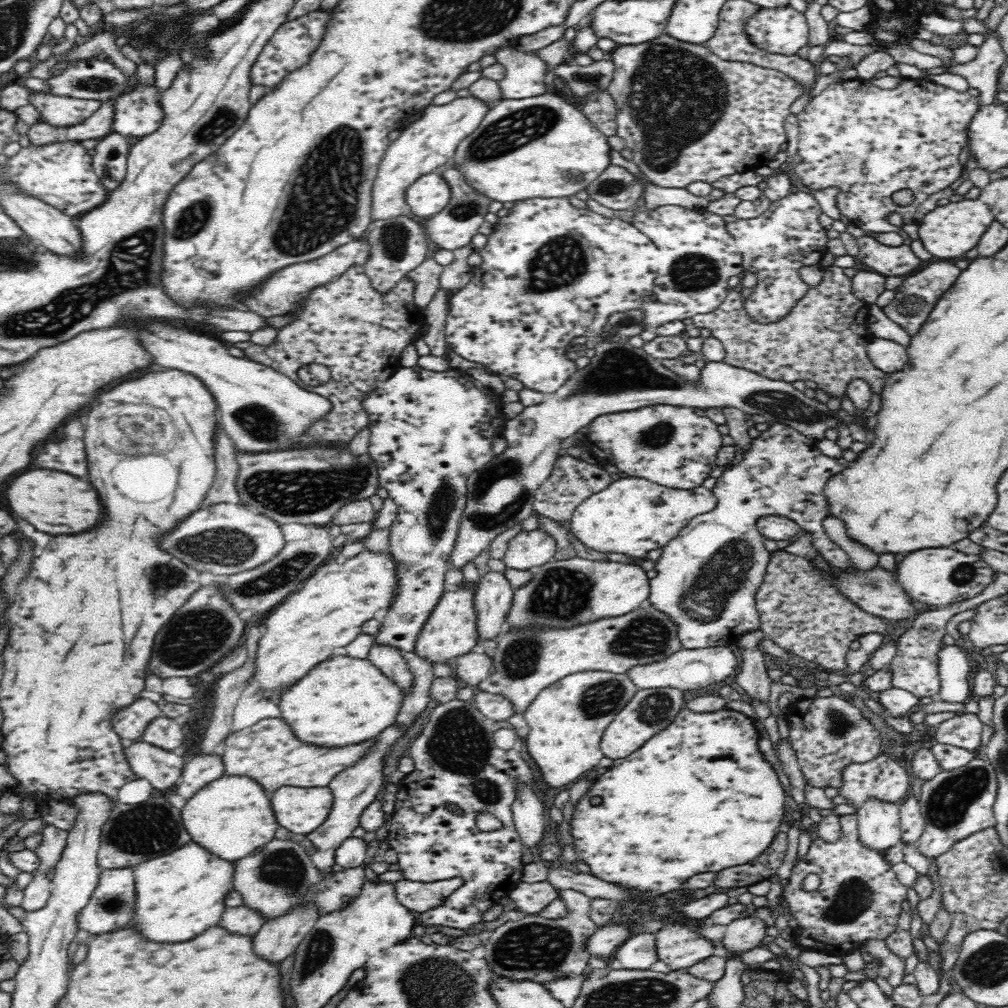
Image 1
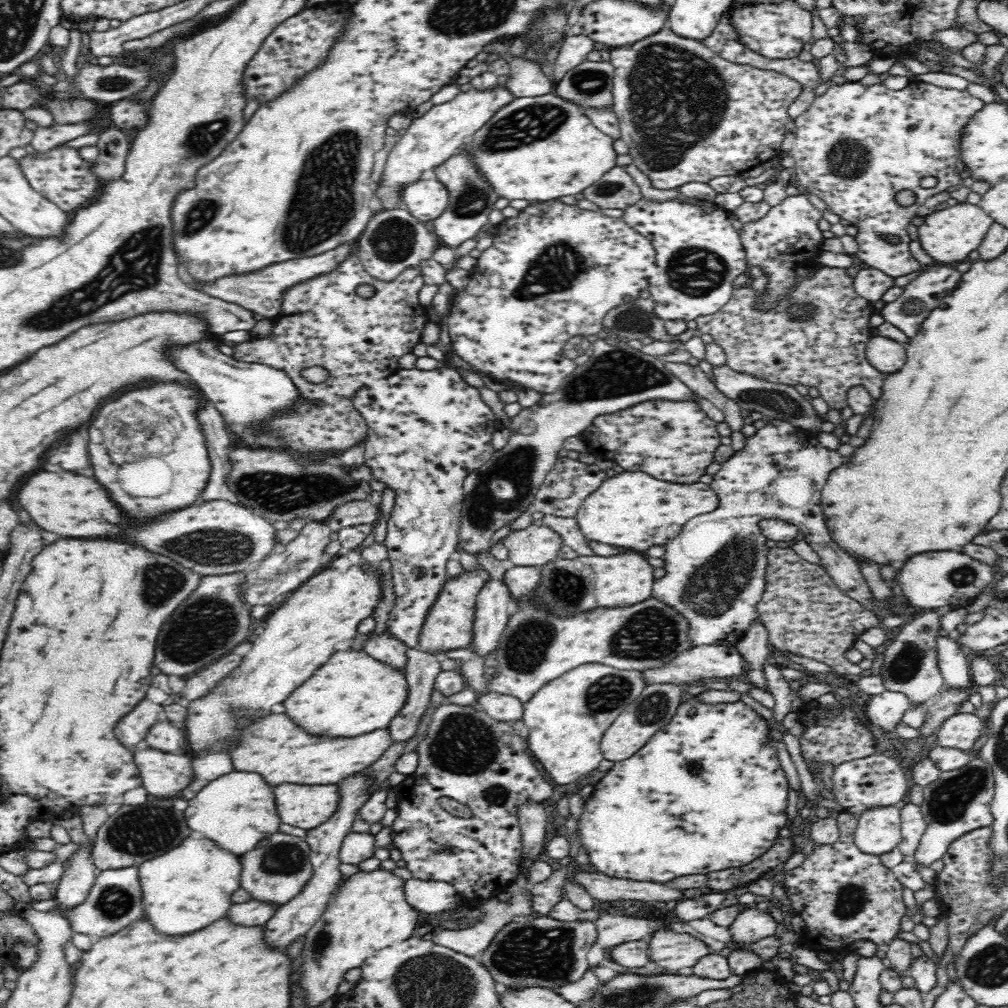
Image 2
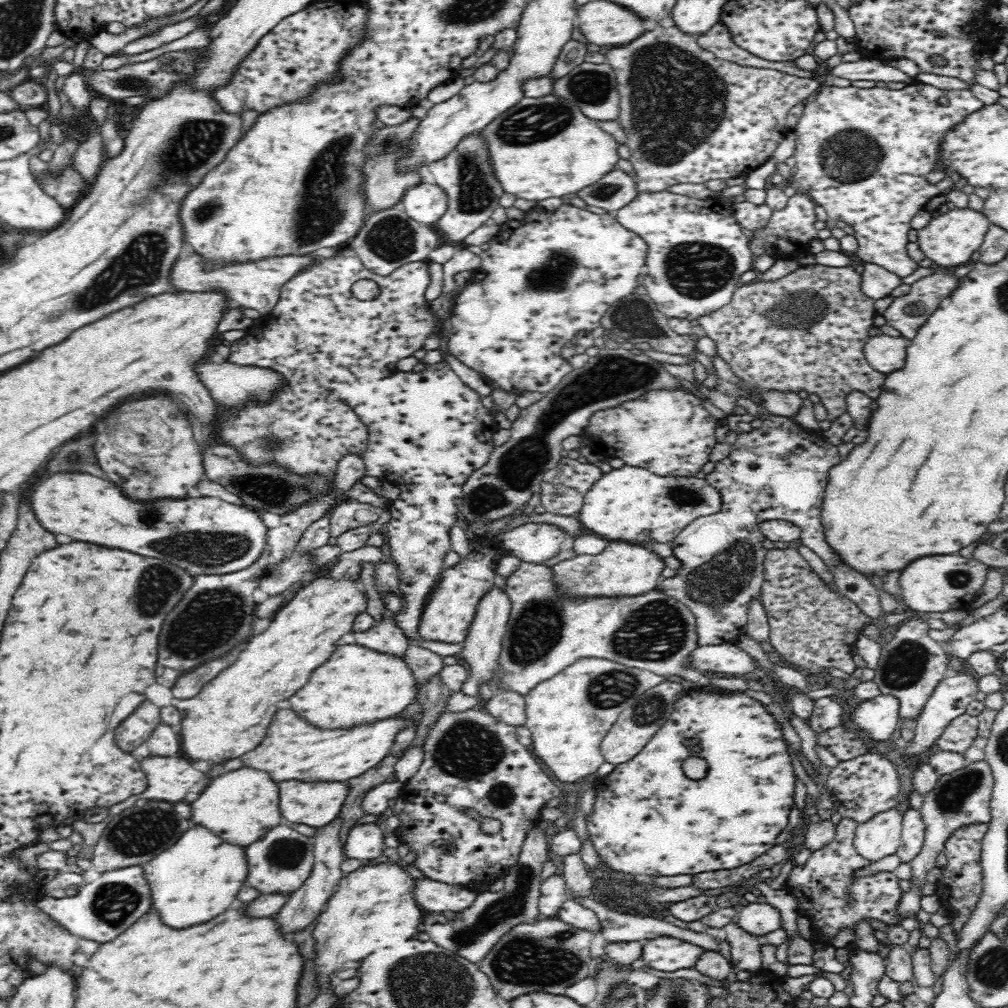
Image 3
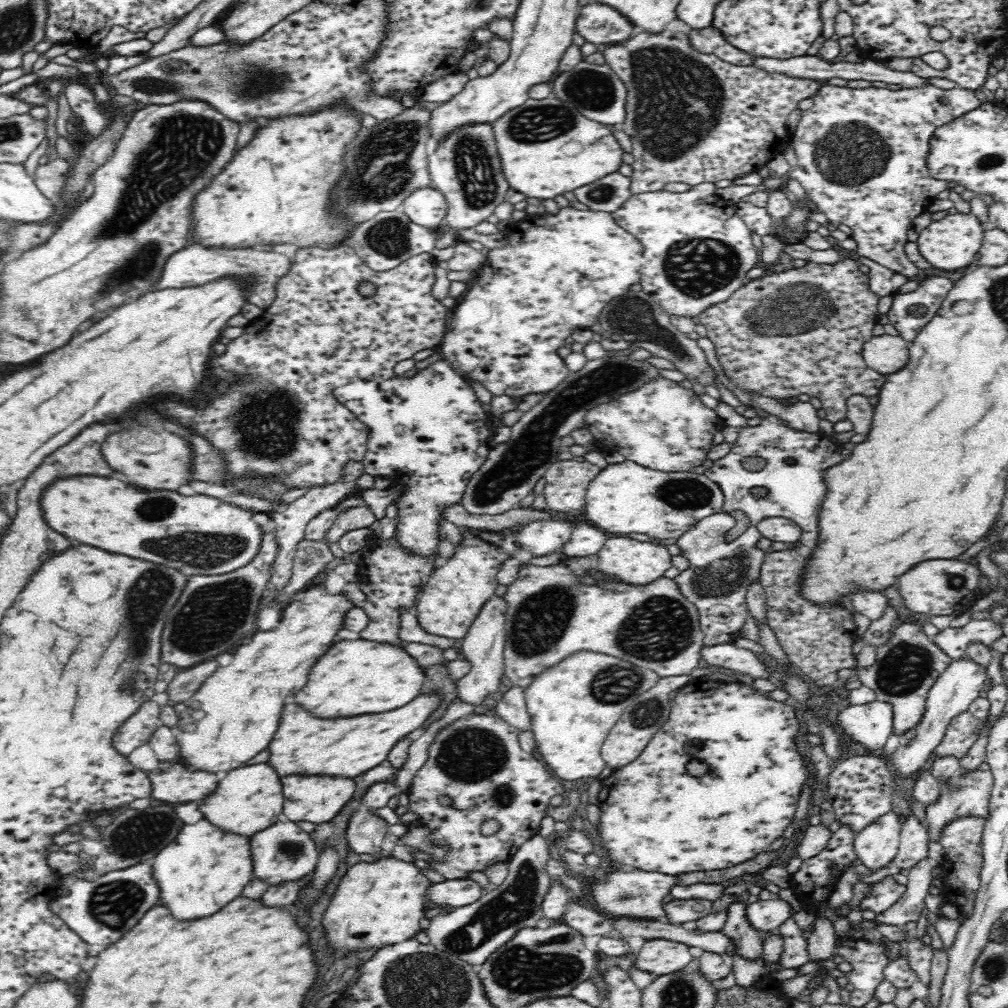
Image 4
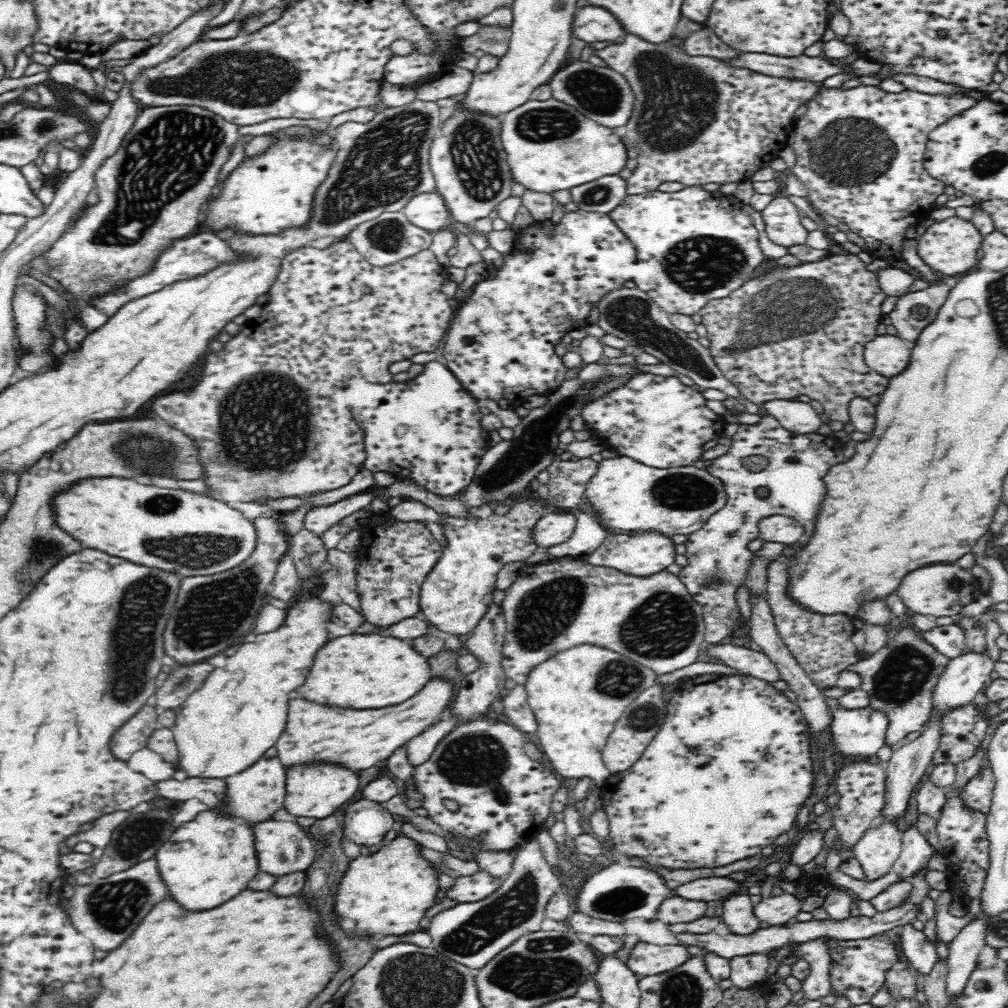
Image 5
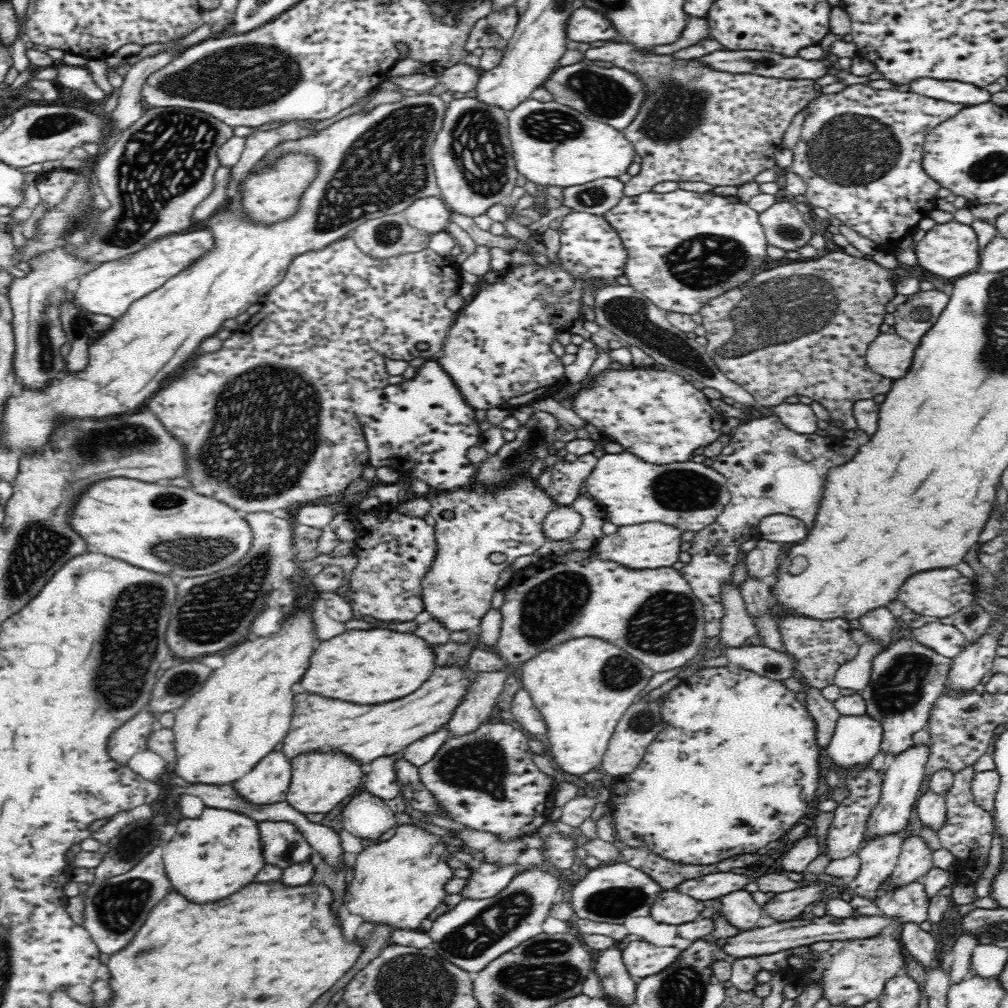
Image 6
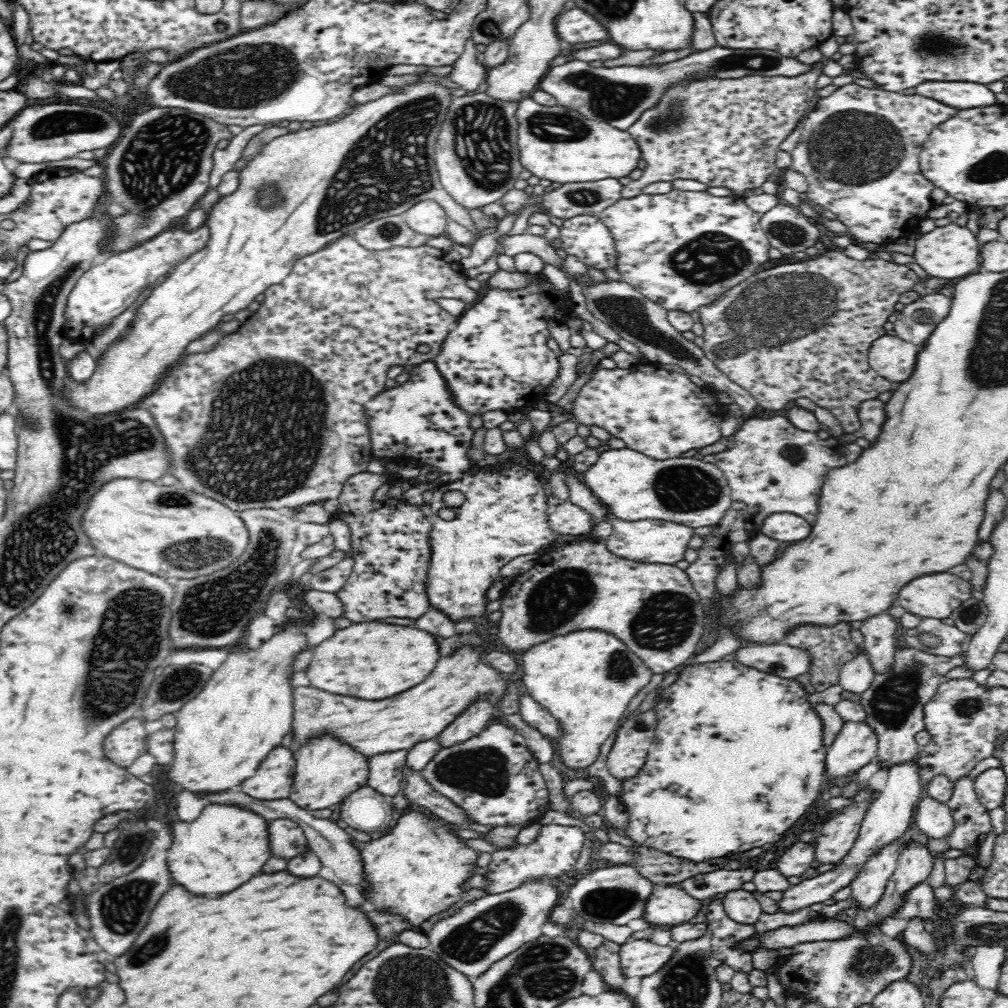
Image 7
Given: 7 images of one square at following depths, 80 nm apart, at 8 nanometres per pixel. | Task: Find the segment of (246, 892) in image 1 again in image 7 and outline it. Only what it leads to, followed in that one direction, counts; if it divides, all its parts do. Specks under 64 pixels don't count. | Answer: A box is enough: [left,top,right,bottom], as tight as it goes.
[268,818,308,858]

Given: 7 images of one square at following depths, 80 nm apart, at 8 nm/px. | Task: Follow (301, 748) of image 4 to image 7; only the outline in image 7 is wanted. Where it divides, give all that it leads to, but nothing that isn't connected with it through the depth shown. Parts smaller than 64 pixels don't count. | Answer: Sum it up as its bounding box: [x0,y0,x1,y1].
[291,642,510,757]

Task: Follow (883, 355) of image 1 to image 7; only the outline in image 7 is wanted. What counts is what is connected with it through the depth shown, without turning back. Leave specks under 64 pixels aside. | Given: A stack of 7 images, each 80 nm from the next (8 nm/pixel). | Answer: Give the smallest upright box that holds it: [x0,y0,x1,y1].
[868,334,921,384]

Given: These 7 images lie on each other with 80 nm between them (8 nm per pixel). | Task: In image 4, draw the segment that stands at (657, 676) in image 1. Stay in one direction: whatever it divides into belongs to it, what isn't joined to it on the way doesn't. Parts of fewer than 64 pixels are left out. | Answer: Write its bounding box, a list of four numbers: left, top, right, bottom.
[701,641,771,681]

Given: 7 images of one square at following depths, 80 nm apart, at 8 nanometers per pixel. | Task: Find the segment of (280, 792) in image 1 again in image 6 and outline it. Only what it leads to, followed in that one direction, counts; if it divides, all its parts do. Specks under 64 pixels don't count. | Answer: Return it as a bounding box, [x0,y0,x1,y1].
[287,750,366,814]

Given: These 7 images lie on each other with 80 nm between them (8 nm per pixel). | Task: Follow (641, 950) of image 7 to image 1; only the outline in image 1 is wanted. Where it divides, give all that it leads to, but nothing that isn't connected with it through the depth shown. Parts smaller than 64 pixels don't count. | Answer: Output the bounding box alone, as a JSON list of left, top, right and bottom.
[654,923,717,971]

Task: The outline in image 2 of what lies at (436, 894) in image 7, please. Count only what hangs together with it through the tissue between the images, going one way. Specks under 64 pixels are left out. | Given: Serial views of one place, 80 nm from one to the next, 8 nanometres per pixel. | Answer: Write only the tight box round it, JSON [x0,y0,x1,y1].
[300,868,425,1006]

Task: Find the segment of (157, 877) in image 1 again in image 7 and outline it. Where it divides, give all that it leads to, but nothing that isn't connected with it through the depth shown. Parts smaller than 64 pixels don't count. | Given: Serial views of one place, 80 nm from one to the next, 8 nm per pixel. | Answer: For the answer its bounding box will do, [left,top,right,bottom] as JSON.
[167,804,270,894]

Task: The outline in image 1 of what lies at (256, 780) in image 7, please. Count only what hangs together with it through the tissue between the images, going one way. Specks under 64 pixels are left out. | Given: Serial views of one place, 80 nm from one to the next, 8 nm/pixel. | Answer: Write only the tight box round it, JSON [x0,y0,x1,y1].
[181,774,279,863]

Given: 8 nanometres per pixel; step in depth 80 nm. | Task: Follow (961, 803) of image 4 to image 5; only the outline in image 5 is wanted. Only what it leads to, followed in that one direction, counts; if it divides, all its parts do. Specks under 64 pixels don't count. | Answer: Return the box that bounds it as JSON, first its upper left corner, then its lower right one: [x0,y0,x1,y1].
[963,768,995,813]

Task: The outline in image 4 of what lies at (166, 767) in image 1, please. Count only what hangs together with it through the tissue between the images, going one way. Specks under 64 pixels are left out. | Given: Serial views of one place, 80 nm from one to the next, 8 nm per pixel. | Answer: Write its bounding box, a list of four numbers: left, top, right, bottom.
[149,761,219,804]

